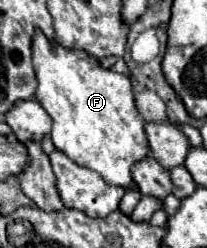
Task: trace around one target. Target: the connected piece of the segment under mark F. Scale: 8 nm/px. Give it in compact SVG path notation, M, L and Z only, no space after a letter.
M36 31L34 43L32 43L32 55L34 55L34 71L38 79L36 99L44 107L44 111L52 117L52 143L58 151L68 155L76 165L94 169L102 175L102 179L108 185L124 187L124 189L138 189L132 179L132 167L134 163L148 157L148 141L144 133L144 119L138 115L134 105L134 93L130 79L122 73L116 73L112 69L102 69L98 65L98 59L84 51L70 51L60 45L50 45L50 41Z

